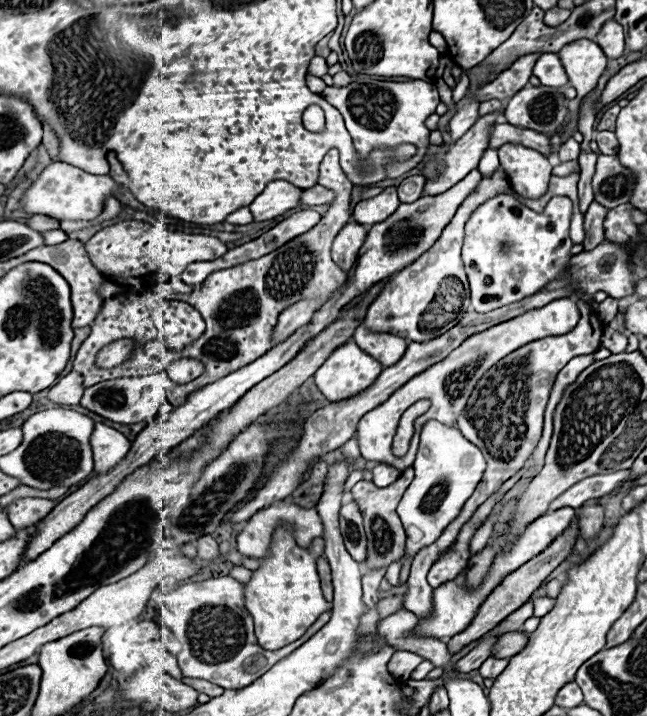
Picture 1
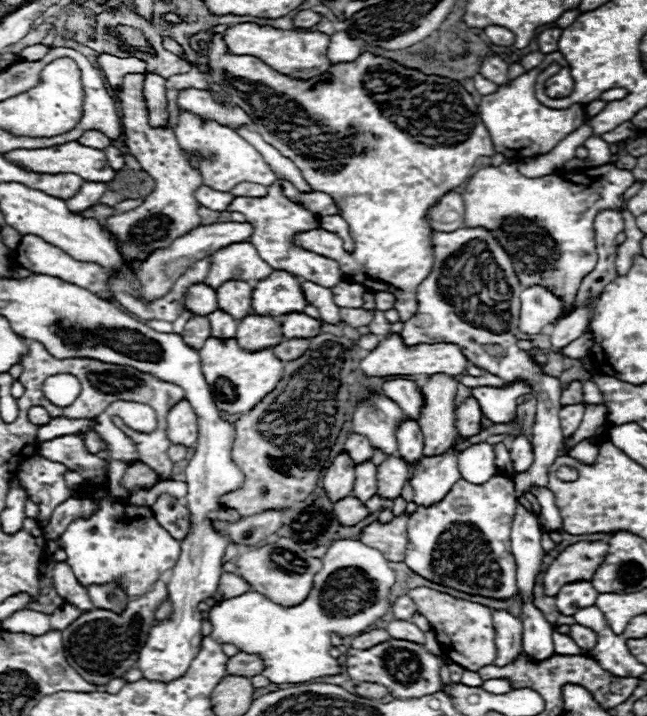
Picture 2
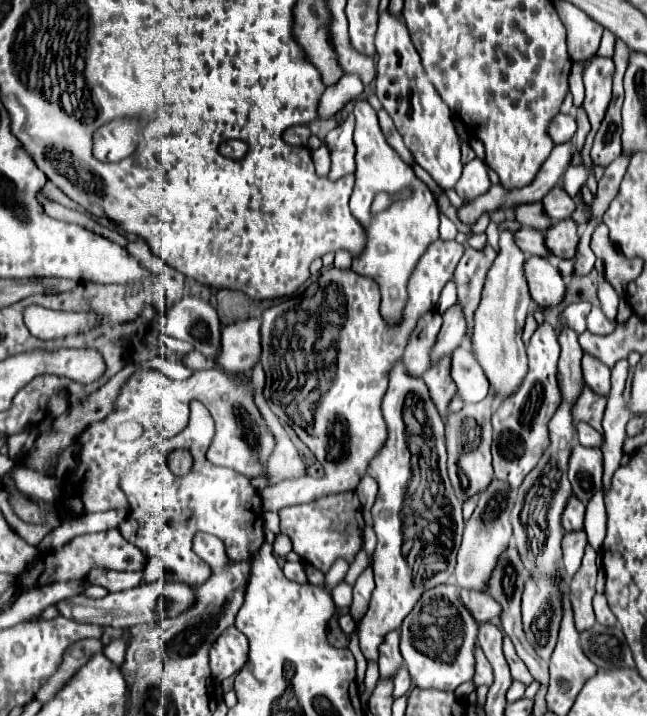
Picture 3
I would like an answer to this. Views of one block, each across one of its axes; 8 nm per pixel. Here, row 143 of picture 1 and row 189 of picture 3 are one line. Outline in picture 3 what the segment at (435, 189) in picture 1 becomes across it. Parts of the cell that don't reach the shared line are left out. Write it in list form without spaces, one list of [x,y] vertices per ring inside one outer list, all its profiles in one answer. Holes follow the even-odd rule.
[[[474,158],[464,166],[462,178],[456,184],[456,192],[464,200],[474,200],[476,196],[484,194],[490,188],[490,178],[488,178],[488,166],[482,158]]]

